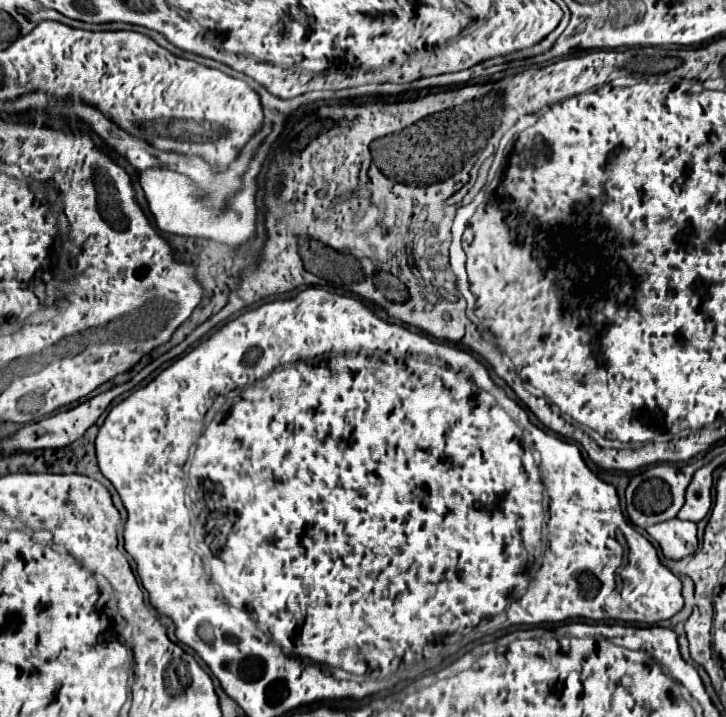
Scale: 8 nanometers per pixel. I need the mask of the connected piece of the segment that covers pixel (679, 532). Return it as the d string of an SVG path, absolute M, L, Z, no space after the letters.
M667 520L647 528L647 534L659 544L665 558L681 560L697 552L697 524L689 520Z

